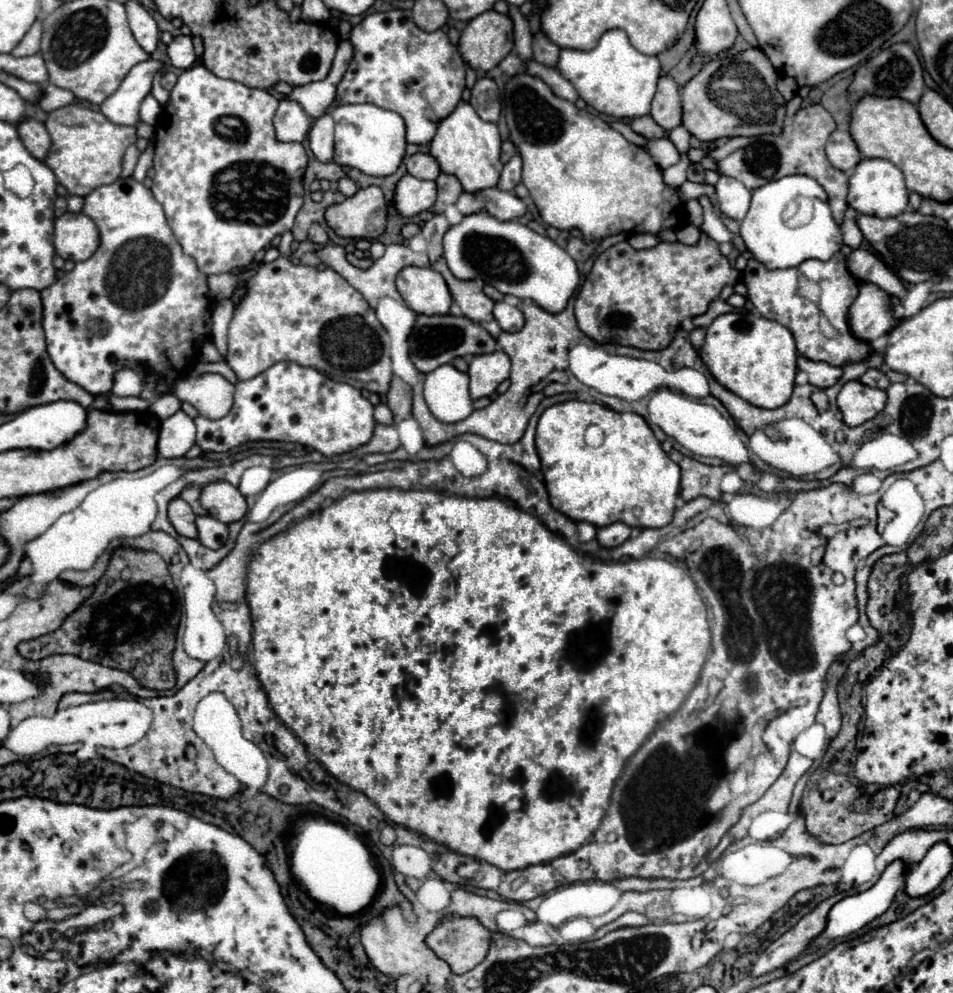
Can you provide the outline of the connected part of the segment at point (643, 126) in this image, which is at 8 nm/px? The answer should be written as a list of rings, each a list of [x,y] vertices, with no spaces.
[[[642,116],[642,118],[636,118],[636,120],[632,120],[632,130],[636,132],[636,134],[640,134],[640,136],[644,136],[644,138],[666,138],[668,136],[668,132],[664,130],[664,128],[660,128],[654,120],[652,120],[652,116]]]

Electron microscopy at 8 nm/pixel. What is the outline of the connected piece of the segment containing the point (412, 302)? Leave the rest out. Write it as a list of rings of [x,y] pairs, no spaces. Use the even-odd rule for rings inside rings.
[[[408,266],[396,278],[396,286],[408,308],[416,314],[444,316],[450,312],[452,294],[440,272],[432,268]]]

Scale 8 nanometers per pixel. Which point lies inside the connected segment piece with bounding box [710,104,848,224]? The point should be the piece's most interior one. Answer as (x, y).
(799, 149)

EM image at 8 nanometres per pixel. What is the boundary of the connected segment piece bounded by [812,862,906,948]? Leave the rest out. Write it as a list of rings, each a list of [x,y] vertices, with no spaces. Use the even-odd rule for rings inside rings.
[[[892,862],[884,874],[880,876],[880,880],[868,888],[866,892],[860,892],[860,894],[854,894],[854,896],[846,896],[842,898],[828,914],[828,928],[824,930],[824,936],[820,936],[820,940],[816,940],[816,944],[812,944],[812,948],[816,946],[824,946],[828,940],[834,940],[834,938],[842,938],[842,936],[848,936],[856,930],[860,930],[862,926],[866,926],[868,922],[872,922],[874,918],[878,918],[880,914],[884,914],[888,910],[888,906],[892,904],[898,888],[902,886],[904,882],[904,876],[906,876],[906,870],[902,866],[902,862]]]

